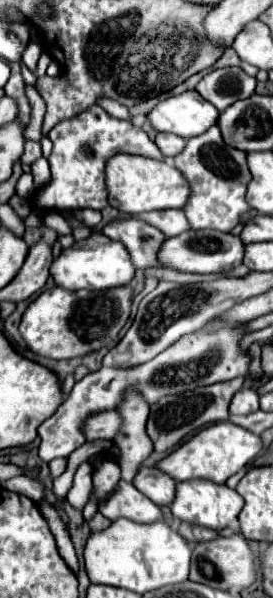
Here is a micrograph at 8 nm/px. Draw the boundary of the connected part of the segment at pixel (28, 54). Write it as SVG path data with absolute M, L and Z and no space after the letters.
M29 42L29 44L27 44L27 48L25 48L25 52L23 52L23 62L27 64L27 68L29 68L31 72L33 72L33 68L37 66L39 56L41 56L41 52L39 52L39 44Z

